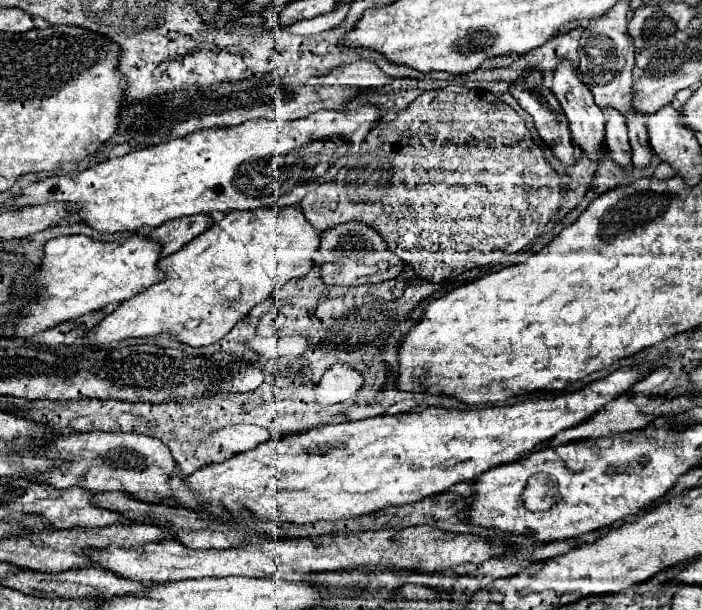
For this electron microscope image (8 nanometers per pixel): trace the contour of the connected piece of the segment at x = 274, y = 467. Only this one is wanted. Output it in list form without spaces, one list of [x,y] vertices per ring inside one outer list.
[[[637,363],[631,367],[621,367],[603,379],[597,379],[577,391],[561,393],[557,397],[527,399],[515,405],[497,405],[491,409],[445,409],[427,407],[421,413],[397,413],[397,415],[377,415],[363,421],[345,421],[339,425],[325,425],[319,429],[309,429],[285,439],[271,439],[257,449],[237,453],[221,463],[207,465],[189,477],[191,489],[201,493],[201,501],[223,503],[233,519],[239,519],[245,509],[251,509],[261,519],[271,521],[293,521],[293,523],[313,523],[319,519],[351,519],[363,513],[373,513],[391,505],[415,503],[423,497],[443,493],[459,481],[475,481],[481,473],[517,461],[525,453],[531,453],[535,445],[545,443],[557,433],[577,427],[595,415],[603,405],[615,401],[627,393],[637,381],[647,377],[655,367],[651,363]]]

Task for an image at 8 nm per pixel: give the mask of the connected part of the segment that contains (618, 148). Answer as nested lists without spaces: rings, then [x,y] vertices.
[[[605,107],[603,111],[607,115],[605,145],[611,151],[613,161],[617,161],[625,169],[631,169],[631,145],[629,145],[629,137],[627,137],[625,117],[613,107]]]

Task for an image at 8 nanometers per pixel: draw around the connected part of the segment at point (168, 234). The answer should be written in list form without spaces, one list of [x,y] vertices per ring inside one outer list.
[[[207,213],[195,215],[195,217],[179,217],[171,219],[151,231],[151,237],[161,241],[163,251],[161,255],[167,257],[175,251],[179,251],[183,245],[187,245],[193,237],[201,235],[205,229],[211,227],[211,217]]]

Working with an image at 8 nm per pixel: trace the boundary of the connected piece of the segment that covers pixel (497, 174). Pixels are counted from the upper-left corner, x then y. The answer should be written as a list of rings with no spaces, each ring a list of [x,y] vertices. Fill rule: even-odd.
[[[453,81],[447,83],[451,85],[443,89],[431,89],[439,93],[439,97],[429,97],[429,103],[433,103],[433,113],[441,113],[441,109],[481,109],[479,103],[487,103],[487,109],[507,109],[503,111],[507,119],[487,117],[499,113],[485,109],[485,113],[479,113],[483,117],[477,117],[477,121],[463,123],[439,119],[435,131],[419,133],[409,129],[409,123],[415,125],[419,115],[398,115],[392,121],[403,121],[399,123],[399,127],[376,126],[372,129],[364,141],[367,149],[361,147],[363,155],[353,155],[347,161],[347,165],[339,171],[339,177],[335,177],[335,181],[319,185],[317,189],[313,189],[313,193],[307,193],[299,203],[307,221],[319,231],[349,221],[359,221],[377,229],[377,233],[381,233],[383,241],[389,245],[389,251],[393,255],[399,255],[401,261],[405,261],[417,277],[427,279],[431,283],[443,283],[445,279],[469,271],[473,267],[471,259],[467,259],[469,251],[521,251],[527,243],[531,243],[545,231],[547,223],[559,213],[561,203],[567,197],[567,189],[563,189],[561,185],[561,175],[545,159],[547,147],[543,143],[535,143],[535,139],[529,133],[529,127],[523,123],[523,119],[517,115],[513,107],[509,107],[489,91],[469,89]],[[393,167],[407,171],[423,171],[393,173]]]

